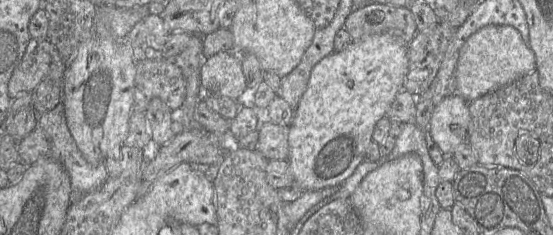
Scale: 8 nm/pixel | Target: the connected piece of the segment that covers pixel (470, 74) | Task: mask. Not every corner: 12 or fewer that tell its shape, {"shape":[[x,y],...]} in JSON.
{"shape":[[487,25],[459,51],[468,102],[536,68],[517,29]]}

